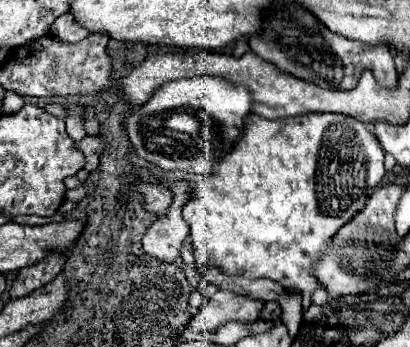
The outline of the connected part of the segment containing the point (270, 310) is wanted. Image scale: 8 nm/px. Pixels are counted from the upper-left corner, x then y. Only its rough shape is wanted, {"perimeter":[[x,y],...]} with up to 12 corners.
{"perimeter":[[266,302],[260,310],[260,320],[276,322],[280,306],[276,302]]}

